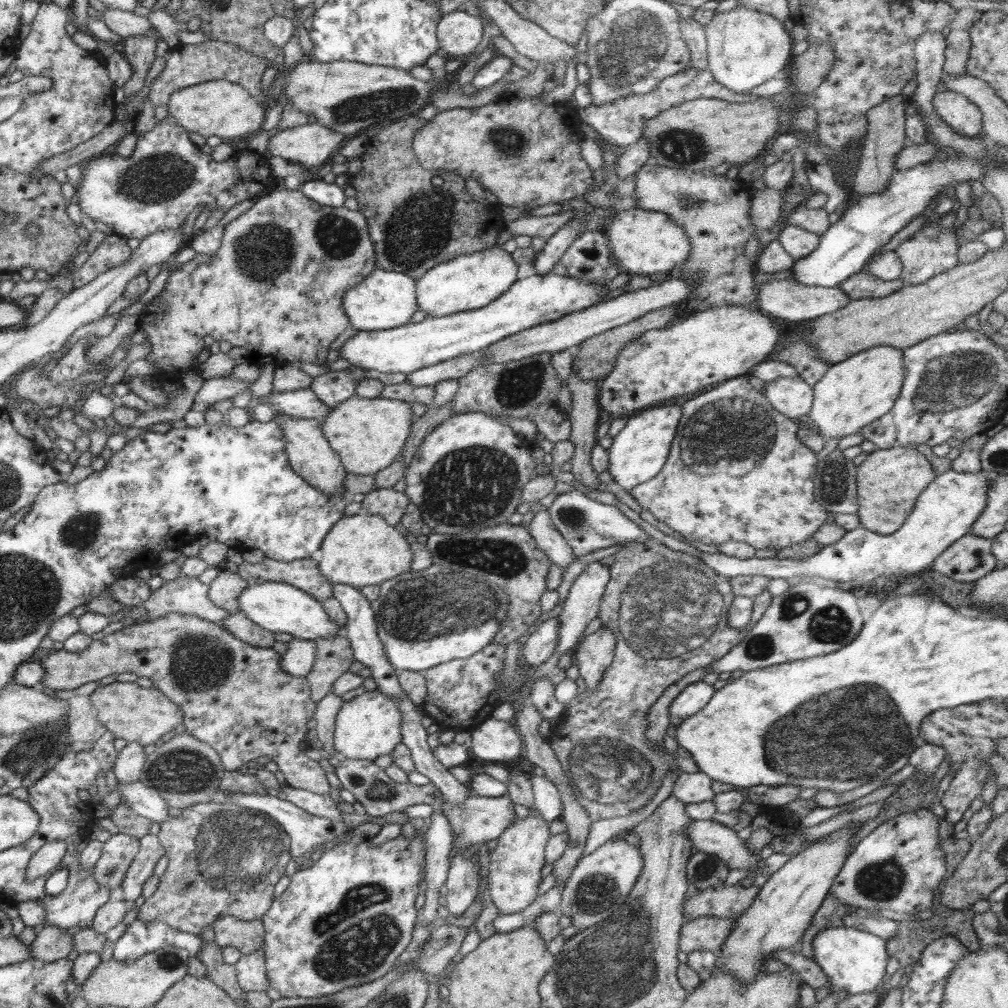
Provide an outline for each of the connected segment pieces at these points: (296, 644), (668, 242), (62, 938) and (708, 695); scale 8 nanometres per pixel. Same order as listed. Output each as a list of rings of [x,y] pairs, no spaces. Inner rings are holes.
[[[291,640],[286,653],[282,654],[281,668],[294,678],[306,678],[313,670],[317,648],[313,641]]]
[[[640,208],[622,211],[608,222],[603,232],[610,245],[613,260],[630,275],[672,273],[679,265],[684,265],[692,253],[692,243],[686,230],[673,222],[665,212]]]
[[[45,925],[37,933],[31,946],[33,959],[52,963],[68,957],[74,948],[74,940],[66,929]]]
[[[703,681],[686,686],[678,697],[670,704],[670,716],[680,716],[680,718],[690,718],[696,715],[714,695],[713,686],[709,686]]]

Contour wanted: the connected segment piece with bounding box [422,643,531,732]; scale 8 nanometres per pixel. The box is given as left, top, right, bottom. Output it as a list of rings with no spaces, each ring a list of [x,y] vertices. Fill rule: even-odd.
[[[490,643],[470,657],[452,659],[425,669],[422,672],[427,687],[427,696],[423,701],[425,715],[438,726],[455,732],[471,731],[489,719],[492,712],[502,704],[503,696],[513,697],[531,676],[523,668],[524,664],[518,662],[515,679],[504,692],[501,680],[505,658],[506,647]],[[495,676],[499,676],[498,681],[495,680]]]

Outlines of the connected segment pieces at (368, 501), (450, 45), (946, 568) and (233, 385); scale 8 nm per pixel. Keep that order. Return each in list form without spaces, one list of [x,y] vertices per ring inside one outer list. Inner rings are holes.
[[[374,488],[361,502],[359,513],[381,516],[388,524],[395,526],[402,520],[402,515],[406,512],[409,503],[409,498],[404,491],[396,491],[393,488]]]
[[[457,10],[443,15],[442,20],[436,24],[440,47],[450,56],[460,54],[472,56],[484,36],[483,19],[481,16]]]
[[[968,533],[962,536],[960,540],[956,540],[949,547],[946,547],[946,550],[934,559],[931,568],[940,578],[948,576],[948,578],[952,578],[956,582],[975,583],[983,576],[986,576],[988,572],[992,572],[996,564],[998,564],[998,560],[996,560],[994,553],[992,553],[991,539]]]
[[[214,377],[205,380],[202,387],[196,393],[194,406],[204,406],[210,409],[214,402],[232,398],[236,393],[242,393],[250,384],[242,382],[242,380],[234,380],[234,378]]]

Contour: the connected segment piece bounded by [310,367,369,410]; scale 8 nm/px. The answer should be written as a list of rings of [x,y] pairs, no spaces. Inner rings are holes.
[[[351,367],[342,371],[326,371],[312,379],[310,389],[318,395],[322,402],[330,405],[330,410],[332,410],[340,402],[355,395],[356,384],[366,379],[364,374],[368,371],[360,367]]]

